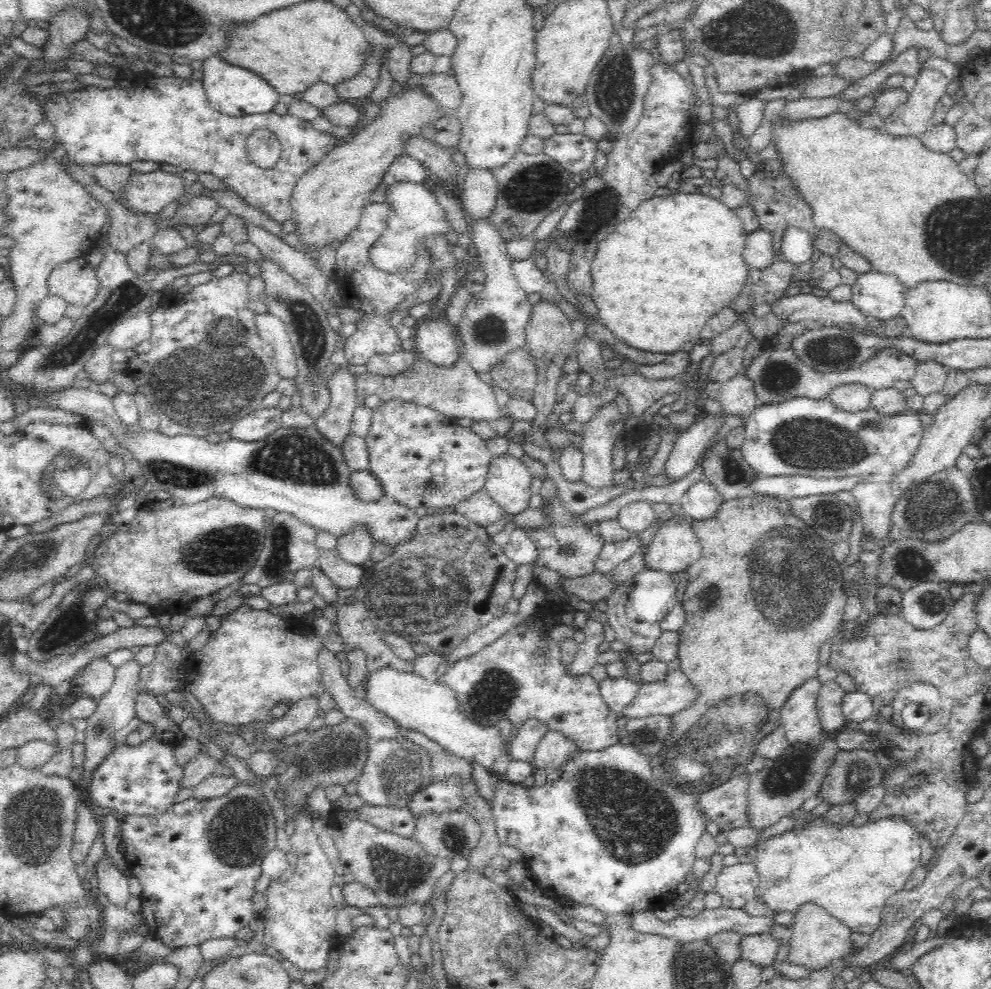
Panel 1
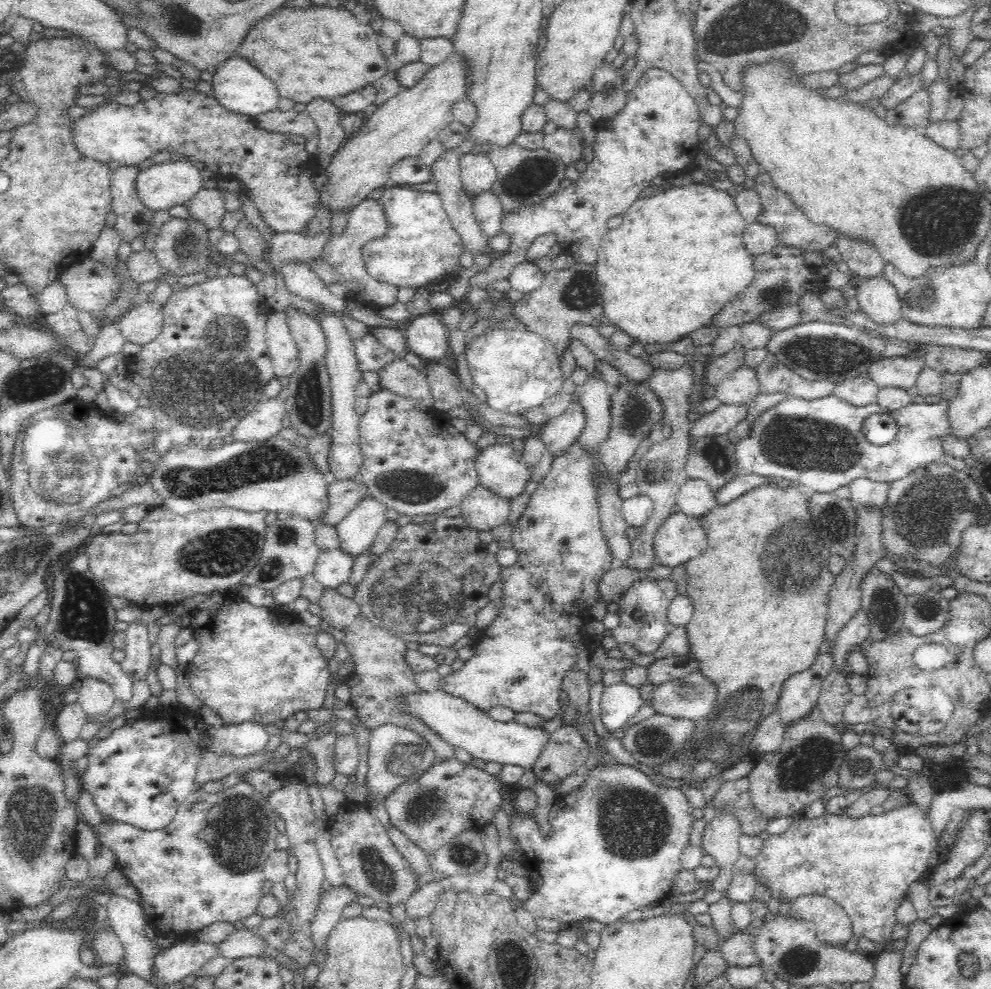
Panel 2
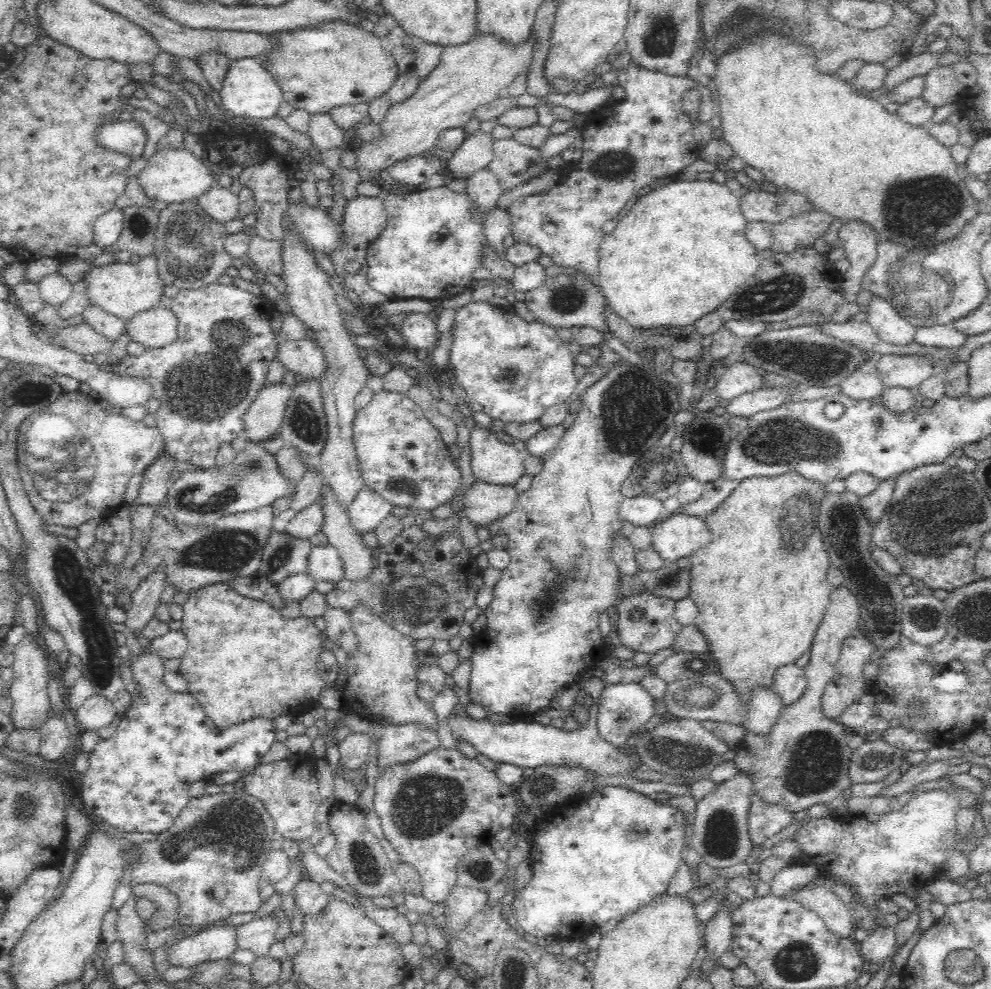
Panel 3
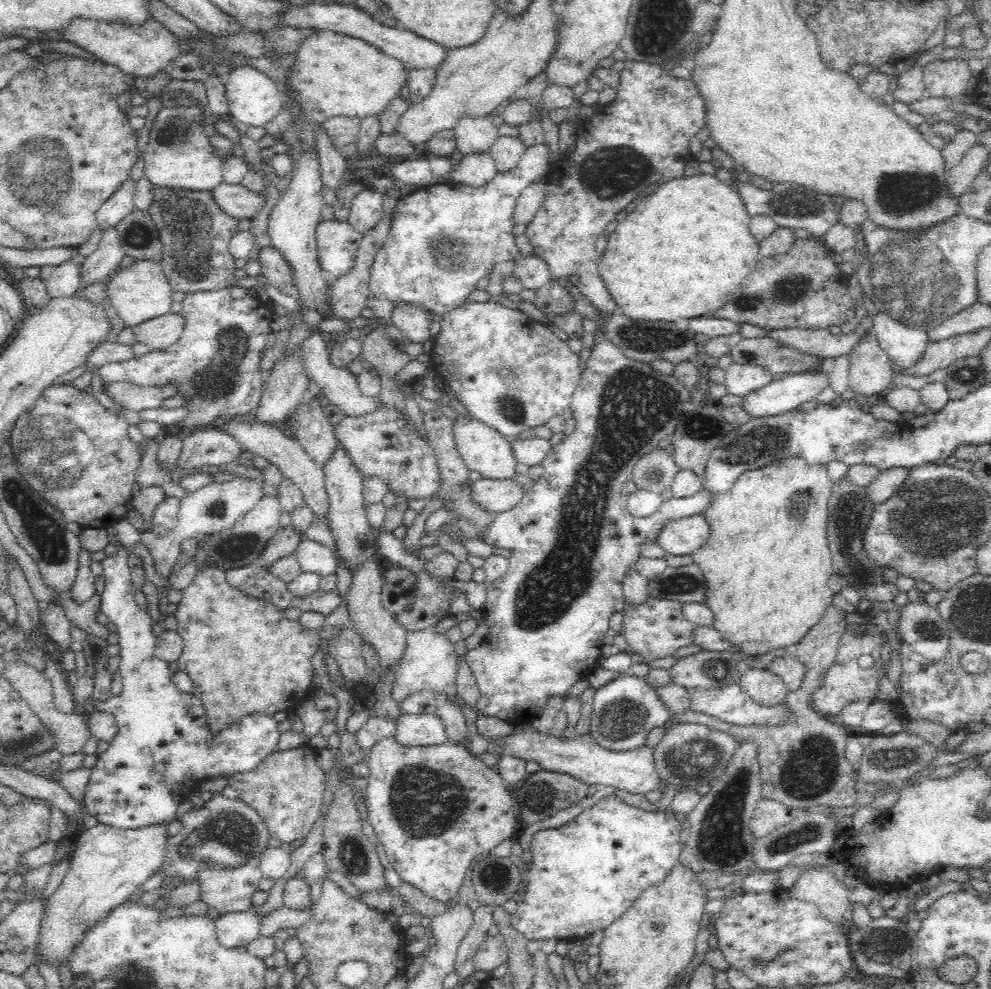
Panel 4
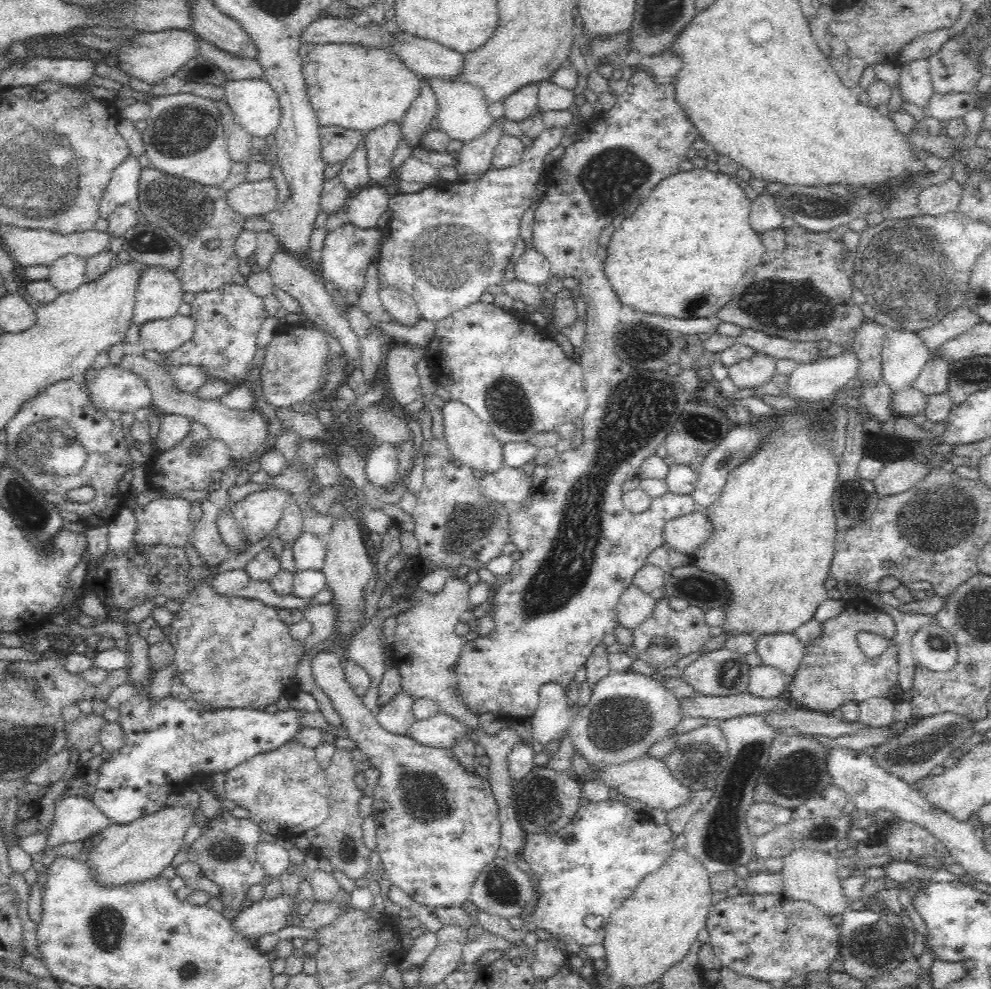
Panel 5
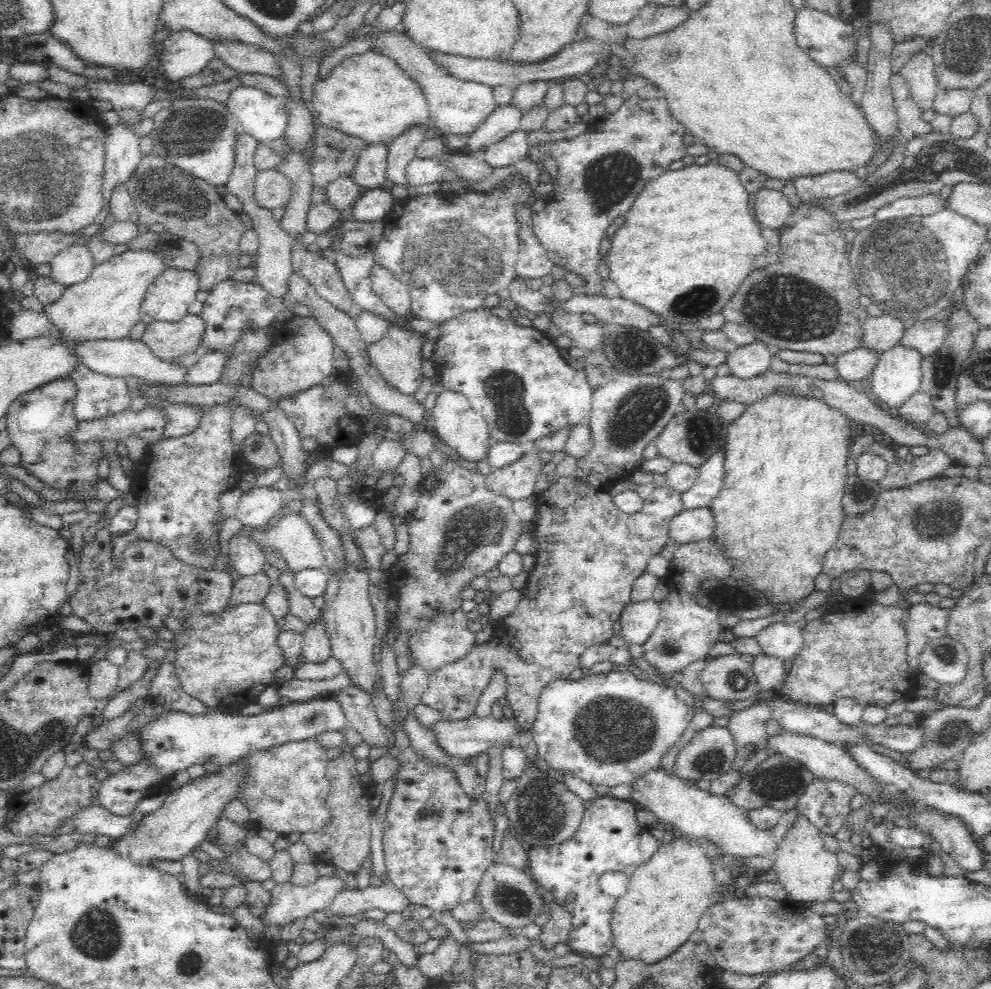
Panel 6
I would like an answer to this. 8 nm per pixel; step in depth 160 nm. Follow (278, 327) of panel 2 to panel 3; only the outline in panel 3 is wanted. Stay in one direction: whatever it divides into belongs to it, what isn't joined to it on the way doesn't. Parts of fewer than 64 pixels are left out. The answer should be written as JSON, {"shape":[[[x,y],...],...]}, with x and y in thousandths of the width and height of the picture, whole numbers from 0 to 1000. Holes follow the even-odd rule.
{"shape":[[[315,339],[285,348],[280,354],[280,361],[289,376],[295,375],[301,382],[325,386],[329,378],[328,360]]]}

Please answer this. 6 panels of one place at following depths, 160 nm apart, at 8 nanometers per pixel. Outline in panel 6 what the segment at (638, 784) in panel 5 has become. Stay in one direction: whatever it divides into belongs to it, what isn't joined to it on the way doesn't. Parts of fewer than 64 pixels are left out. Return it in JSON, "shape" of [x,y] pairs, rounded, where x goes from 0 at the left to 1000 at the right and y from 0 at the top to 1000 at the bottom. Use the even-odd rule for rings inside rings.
{"shape":[[[668,776],[653,781],[637,794],[640,801],[636,809],[643,817],[656,819],[662,827],[680,835],[690,845],[702,851],[714,850],[727,863],[746,872],[757,867],[779,868],[795,835],[803,829],[803,820],[795,818],[781,837],[775,839],[765,837],[756,830],[747,816],[737,811],[733,804],[718,803],[716,800],[705,798],[702,793],[694,794],[691,788],[672,782]]]}

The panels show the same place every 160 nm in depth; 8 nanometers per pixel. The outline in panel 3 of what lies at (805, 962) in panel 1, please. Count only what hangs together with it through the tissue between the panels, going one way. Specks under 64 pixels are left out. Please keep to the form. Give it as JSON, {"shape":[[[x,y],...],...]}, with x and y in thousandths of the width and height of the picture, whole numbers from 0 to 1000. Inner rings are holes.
{"shape":[[[818,893],[802,901],[798,908],[811,916],[811,919],[825,922],[840,943],[848,947],[861,947],[863,939],[857,918],[841,901],[838,895],[823,896]]]}

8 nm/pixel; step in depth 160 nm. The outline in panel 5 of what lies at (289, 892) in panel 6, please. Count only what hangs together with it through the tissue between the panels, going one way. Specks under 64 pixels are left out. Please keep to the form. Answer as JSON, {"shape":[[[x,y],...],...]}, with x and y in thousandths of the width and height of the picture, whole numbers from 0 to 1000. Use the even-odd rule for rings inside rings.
{"shape":[[[283,904],[279,908],[267,906],[252,918],[243,921],[234,930],[234,935],[242,945],[258,953],[261,947],[294,936],[290,929],[300,925],[301,913],[289,904]]]}

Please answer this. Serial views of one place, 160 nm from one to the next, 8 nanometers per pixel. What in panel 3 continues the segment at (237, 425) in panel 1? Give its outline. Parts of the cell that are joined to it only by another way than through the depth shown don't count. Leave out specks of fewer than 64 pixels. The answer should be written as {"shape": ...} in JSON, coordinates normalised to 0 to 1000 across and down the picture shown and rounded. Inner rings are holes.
{"shape":[[[284,385],[270,388],[259,398],[252,415],[246,419],[245,441],[250,446],[267,447],[281,440],[295,394],[297,392]]]}

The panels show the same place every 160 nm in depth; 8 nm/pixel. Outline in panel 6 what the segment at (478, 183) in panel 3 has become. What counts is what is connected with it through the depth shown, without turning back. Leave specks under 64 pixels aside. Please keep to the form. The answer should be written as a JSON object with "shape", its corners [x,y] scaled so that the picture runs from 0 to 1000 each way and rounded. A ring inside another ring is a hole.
{"shape":[[[517,104],[503,106],[492,116],[492,119],[476,135],[473,135],[469,151],[476,154],[487,154],[490,148],[525,130],[528,117],[529,113],[518,107]]]}

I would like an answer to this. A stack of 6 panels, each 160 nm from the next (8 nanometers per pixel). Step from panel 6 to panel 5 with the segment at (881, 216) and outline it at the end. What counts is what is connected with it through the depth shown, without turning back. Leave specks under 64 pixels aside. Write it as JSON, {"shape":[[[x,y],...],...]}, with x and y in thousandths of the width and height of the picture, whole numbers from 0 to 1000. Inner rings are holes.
{"shape":[[[955,182],[953,186],[945,186],[926,196],[926,209],[932,218],[947,218],[967,212],[972,188],[965,182]]]}

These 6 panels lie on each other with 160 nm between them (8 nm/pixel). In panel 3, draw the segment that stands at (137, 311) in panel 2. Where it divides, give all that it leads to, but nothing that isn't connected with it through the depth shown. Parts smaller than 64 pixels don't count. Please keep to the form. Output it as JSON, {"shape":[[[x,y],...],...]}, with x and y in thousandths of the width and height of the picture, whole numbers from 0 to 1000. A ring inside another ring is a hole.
{"shape":[[[165,309],[157,310],[142,316],[126,325],[126,335],[135,346],[141,346],[148,354],[161,352],[176,346],[179,341],[180,321]]]}

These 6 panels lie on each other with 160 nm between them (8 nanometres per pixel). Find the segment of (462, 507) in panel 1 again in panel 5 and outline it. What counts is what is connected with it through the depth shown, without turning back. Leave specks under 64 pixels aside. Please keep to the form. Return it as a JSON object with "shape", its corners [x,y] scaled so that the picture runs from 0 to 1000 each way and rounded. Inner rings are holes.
{"shape":[[[507,472],[483,483],[483,495],[492,506],[511,510],[525,509],[540,494],[527,473]]]}

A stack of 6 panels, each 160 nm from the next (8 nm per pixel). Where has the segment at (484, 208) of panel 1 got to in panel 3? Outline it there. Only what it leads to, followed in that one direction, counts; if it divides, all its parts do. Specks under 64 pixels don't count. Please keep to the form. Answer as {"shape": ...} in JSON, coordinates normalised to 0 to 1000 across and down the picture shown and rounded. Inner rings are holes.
{"shape":[[[479,131],[468,140],[468,144],[456,154],[456,158],[449,163],[460,181],[475,178],[484,170],[490,170],[497,160],[497,144],[501,141],[494,133]]]}

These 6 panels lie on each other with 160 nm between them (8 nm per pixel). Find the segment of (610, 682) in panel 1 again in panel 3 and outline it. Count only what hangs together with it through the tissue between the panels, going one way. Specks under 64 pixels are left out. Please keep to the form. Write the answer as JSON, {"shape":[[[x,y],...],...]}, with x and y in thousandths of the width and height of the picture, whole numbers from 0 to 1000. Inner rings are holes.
{"shape":[[[644,690],[616,692],[608,696],[604,707],[602,737],[604,743],[622,756],[632,756],[634,746],[646,740],[651,732],[663,722],[661,706]]]}

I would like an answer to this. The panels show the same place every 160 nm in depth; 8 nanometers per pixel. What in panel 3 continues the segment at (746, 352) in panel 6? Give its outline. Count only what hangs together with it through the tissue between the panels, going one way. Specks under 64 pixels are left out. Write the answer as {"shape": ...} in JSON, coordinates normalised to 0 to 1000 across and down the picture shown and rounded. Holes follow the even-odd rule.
{"shape":[[[743,364],[741,368],[734,371],[733,377],[721,390],[727,402],[736,406],[747,398],[767,393],[770,388],[771,382],[765,378],[763,371],[749,364]]]}

